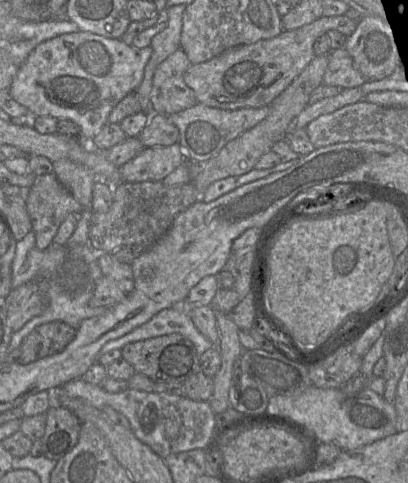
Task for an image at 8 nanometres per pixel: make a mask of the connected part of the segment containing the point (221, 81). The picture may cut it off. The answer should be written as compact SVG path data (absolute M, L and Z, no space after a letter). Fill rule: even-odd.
M347 14L323 15L297 29L283 29L274 38L234 46L208 61L192 64L183 78L187 86L194 91L198 103L224 110L264 107L270 105L316 56L314 43L317 38L330 30L350 36L358 22L359 19Z

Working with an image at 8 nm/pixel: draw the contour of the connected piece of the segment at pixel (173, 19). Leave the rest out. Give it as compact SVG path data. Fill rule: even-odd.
M182 4L168 8L168 24L166 28L156 34L150 43L152 54L146 64L142 82L135 90L141 103L141 111L149 115L153 114L149 96L152 89L155 69L168 56L180 49L182 18L185 9L186 6Z

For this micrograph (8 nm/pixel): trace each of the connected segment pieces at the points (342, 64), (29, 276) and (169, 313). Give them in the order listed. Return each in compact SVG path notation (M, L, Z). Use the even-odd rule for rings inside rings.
M346 48L332 50L328 56L328 66L323 76L323 84L344 89L359 87L368 81L354 67L353 59Z
M31 230L17 241L12 263L12 289L32 280L36 276L46 277L49 282L48 303L44 311L28 321L20 330L12 333L10 350L21 347L24 338L37 326L61 321L78 329L87 318L105 313L109 307L91 307L89 302L95 288L103 277L98 263L98 252L89 243L63 244L52 243L48 248L40 250L36 246L35 234Z
M174 306L159 311L148 322L135 328L130 333L107 342L102 347L100 355L114 349L122 349L125 345L132 342L170 333L179 333L191 340L199 357L206 350L214 346L214 344L198 330L191 318L181 310L180 306Z

